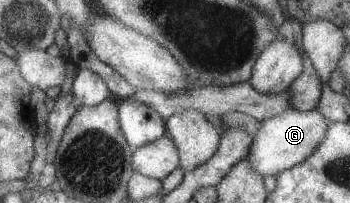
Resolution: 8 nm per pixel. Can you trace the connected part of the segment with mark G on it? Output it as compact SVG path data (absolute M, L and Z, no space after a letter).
M288 109L266 120L257 122L253 131L253 139L250 144L250 152L247 156L250 166L264 176L274 176L283 170L302 164L324 140L326 130L330 126L330 120L324 118L317 109L311 111L299 111Z

